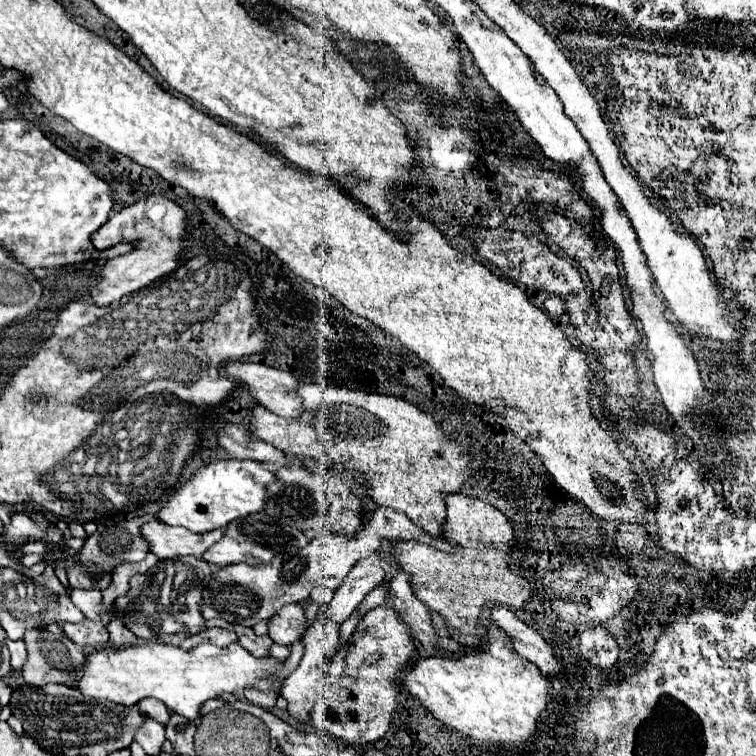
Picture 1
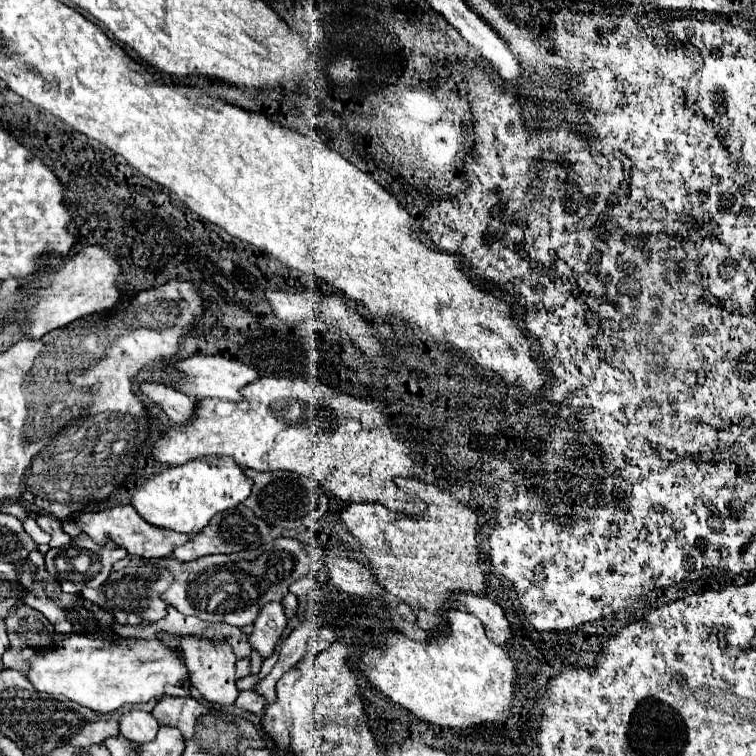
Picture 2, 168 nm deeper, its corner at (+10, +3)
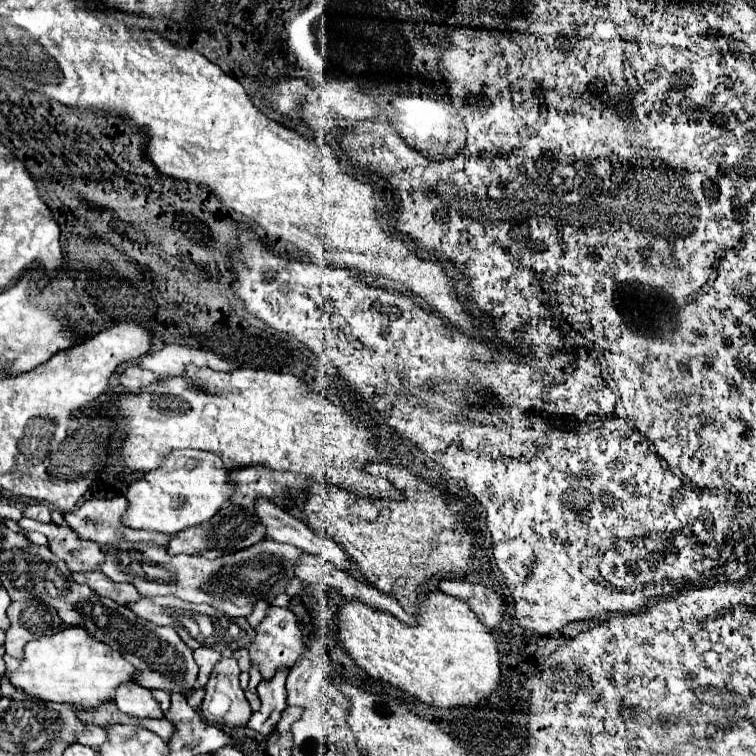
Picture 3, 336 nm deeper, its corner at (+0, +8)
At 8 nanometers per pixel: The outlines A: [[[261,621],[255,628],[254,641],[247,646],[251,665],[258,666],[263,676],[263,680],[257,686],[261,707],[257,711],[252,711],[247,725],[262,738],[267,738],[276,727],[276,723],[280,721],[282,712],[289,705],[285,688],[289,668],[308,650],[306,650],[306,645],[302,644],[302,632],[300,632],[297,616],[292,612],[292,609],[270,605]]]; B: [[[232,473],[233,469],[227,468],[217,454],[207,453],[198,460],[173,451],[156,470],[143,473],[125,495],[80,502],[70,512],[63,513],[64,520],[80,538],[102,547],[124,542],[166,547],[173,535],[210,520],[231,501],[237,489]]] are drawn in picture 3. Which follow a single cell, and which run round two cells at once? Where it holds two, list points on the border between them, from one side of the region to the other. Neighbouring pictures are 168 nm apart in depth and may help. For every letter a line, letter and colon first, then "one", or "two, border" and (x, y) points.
A: two, border (288, 668), (282, 666), (272, 677), (263, 679)
B: two, border (125, 495), (128, 506), (121, 520), (126, 525), (172, 535)

